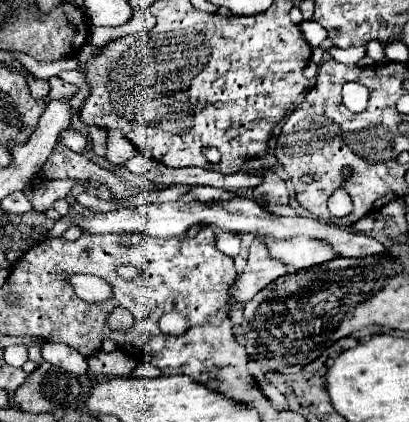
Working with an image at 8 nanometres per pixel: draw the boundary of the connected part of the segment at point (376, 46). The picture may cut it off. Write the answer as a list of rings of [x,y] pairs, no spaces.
[[[369,41],[369,43],[367,43],[367,57],[371,57],[375,63],[381,61],[381,59],[385,59],[385,49],[383,49],[383,45],[381,45],[379,41]]]

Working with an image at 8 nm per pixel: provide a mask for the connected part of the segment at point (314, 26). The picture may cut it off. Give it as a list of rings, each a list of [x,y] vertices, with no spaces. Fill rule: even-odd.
[[[303,21],[301,31],[303,31],[303,35],[311,47],[319,47],[327,39],[327,31],[315,21]]]

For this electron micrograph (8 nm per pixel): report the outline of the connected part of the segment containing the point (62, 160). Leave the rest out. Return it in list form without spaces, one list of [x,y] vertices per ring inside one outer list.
[[[57,145],[53,149],[53,153],[49,155],[49,159],[41,171],[45,173],[47,179],[65,179],[65,177],[93,179],[101,185],[107,185],[109,191],[117,197],[129,197],[129,193],[133,193],[133,189],[135,189],[135,187],[129,187],[123,179],[119,179],[115,173],[103,169],[101,165],[91,163],[85,155],[75,153],[61,145]]]

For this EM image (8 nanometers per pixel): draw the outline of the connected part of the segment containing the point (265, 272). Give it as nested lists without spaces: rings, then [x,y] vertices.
[[[255,239],[249,247],[249,257],[245,269],[235,277],[233,285],[229,287],[229,297],[237,303],[245,303],[253,299],[263,287],[267,287],[277,277],[285,275],[287,267],[281,261],[275,261],[267,255],[265,245]]]

